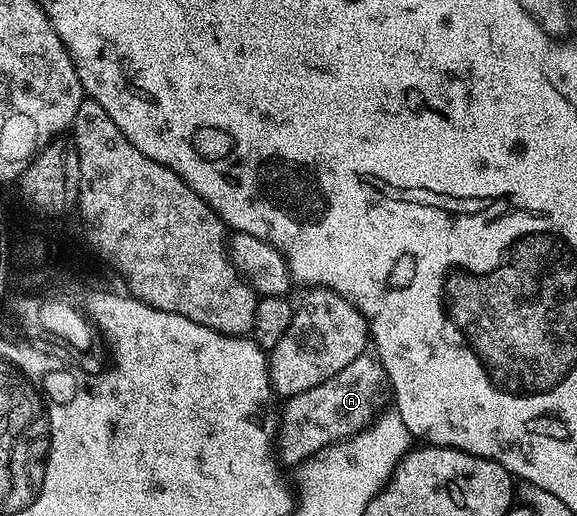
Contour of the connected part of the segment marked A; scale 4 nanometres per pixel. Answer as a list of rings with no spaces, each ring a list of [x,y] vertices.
[[[365,354],[354,358],[346,370],[338,370],[334,378],[326,378],[326,382],[314,386],[314,390],[302,390],[302,394],[287,397],[278,416],[279,459],[285,465],[300,466],[315,452],[339,444],[342,440],[351,440],[376,420],[376,407],[383,392],[385,395],[384,367],[375,355]]]

